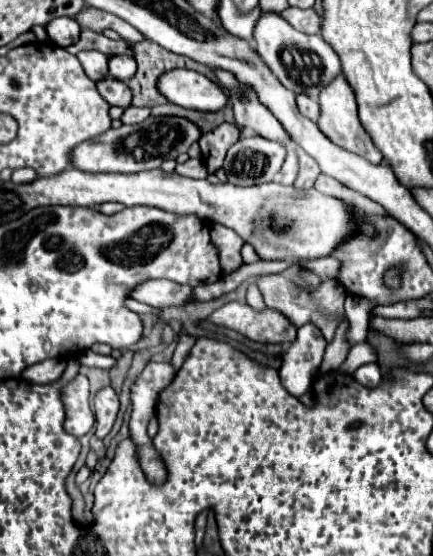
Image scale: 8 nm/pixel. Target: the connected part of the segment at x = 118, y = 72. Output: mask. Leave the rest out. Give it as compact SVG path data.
M127 55L108 58L109 76L117 81L129 81L135 75L135 59Z

